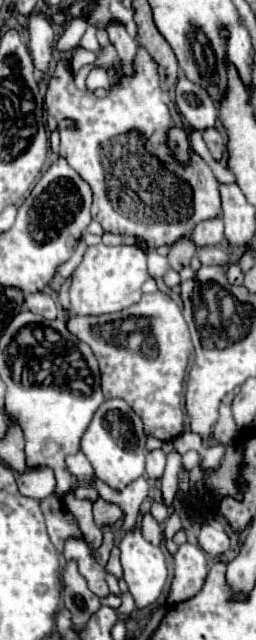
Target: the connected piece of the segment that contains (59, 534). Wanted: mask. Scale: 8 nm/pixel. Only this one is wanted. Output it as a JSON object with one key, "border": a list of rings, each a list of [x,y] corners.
{"border":[[[51,493],[49,497],[45,497],[45,501],[39,501],[39,505],[41,505],[41,511],[45,515],[49,537],[59,553],[63,553],[63,545],[67,539],[71,539],[71,537],[81,539],[83,537],[83,533],[77,525],[77,519],[65,507],[61,497]]]}

